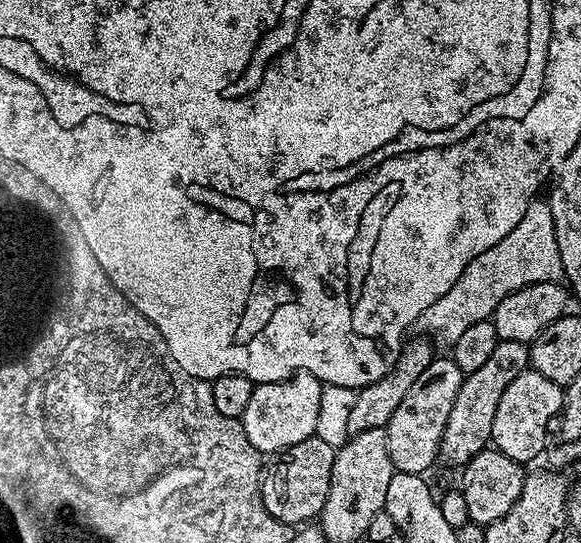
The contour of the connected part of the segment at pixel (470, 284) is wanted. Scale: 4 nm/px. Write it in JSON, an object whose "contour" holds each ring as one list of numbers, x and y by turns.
{"contour":[[536,198,529,202,521,222,517,222,517,226,513,226,513,230,509,230,509,234,505,234,497,246,489,246,485,254,477,254,477,258,465,266,461,278,453,282,449,294,441,294,441,298,437,298,437,302,433,302,433,306,421,314,418,331,429,334,436,345,453,345,466,328,473,326,473,322,492,319,501,298,513,294,513,290,541,282,558,284,563,279,563,263,561,250,557,250,553,210,546,199]]}

